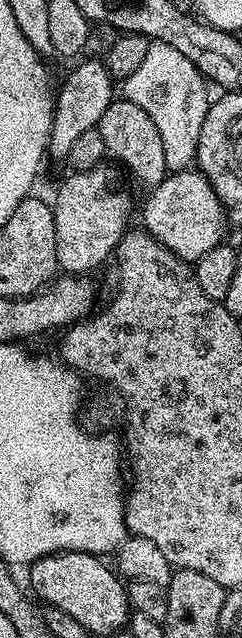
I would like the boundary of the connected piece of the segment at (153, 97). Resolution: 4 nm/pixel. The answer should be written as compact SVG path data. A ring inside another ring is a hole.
M151 43L144 62L124 82L125 99L131 100L156 122L160 139L164 144L164 162L167 169L186 170L195 163L198 154L200 126L212 103L212 96L206 93L207 81L174 47Z

